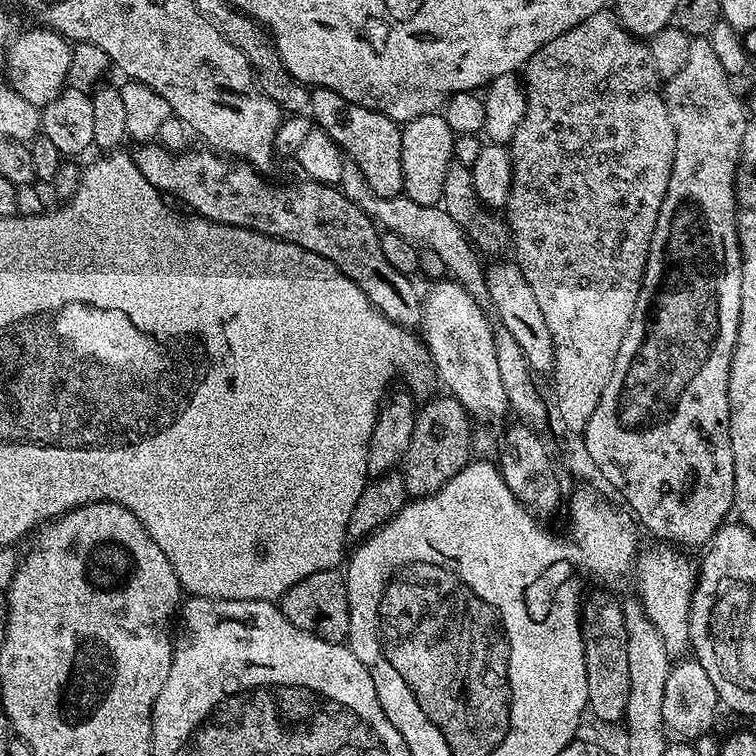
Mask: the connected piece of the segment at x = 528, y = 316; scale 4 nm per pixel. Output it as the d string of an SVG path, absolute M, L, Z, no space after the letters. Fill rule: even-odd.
M511 259L504 260L501 264L488 264L485 271L486 290L491 301L499 311L500 324L506 326L518 346L522 348L526 362L533 373L551 373L554 366L554 338L550 338L550 330L546 327L546 318L542 309L538 307L538 301L530 290L530 282L526 282L526 274Z

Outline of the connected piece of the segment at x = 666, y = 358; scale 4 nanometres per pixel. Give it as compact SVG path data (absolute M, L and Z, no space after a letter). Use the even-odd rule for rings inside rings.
M693 36L690 42L690 54L686 58L686 66L674 74L663 85L664 105L670 114L670 122L676 135L674 150L674 166L670 170L670 182L666 186L666 198L662 202L662 210L658 214L658 222L654 226L654 238L650 242L648 261L644 271L642 291L638 298L638 306L634 310L634 318L630 318L630 326L626 330L626 338L622 338L622 346L618 350L618 358L614 362L614 374L610 374L610 386L602 390L602 402L598 402L598 410L586 422L582 433L583 451L593 459L597 473L603 475L614 487L620 488L622 495L628 499L627 507L634 513L635 519L648 532L656 535L655 539L667 542L681 549L703 549L715 537L721 524L729 519L734 508L734 450L730 450L730 362L732 351L738 338L738 318L742 304L742 258L740 243L736 233L738 203L732 183L736 180L736 168L740 164L740 147L744 132L750 126L745 105L732 93L733 81L722 70L722 62L714 55L714 46L710 46L707 36Z

